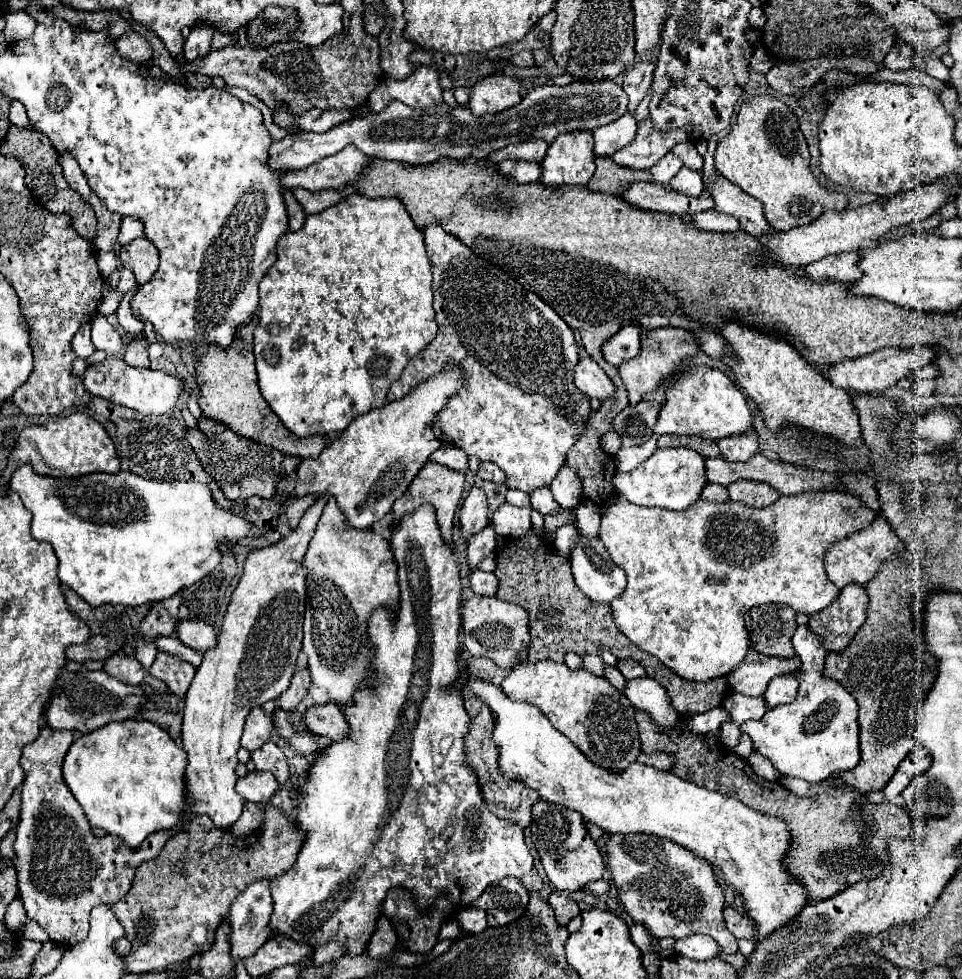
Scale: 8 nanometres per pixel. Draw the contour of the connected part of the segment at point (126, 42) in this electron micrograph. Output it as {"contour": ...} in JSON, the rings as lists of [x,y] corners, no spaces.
{"contour":[[[131,31],[115,42],[117,52],[133,63],[144,64],[152,59],[152,48],[139,33]]]}

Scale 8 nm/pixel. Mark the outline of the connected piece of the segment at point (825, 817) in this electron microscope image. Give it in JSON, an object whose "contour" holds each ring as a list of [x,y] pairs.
{"contour":[[[637,710],[637,726],[643,752],[651,754],[657,750],[665,750],[677,756],[679,764],[677,768],[673,768],[675,776],[681,776],[683,780],[691,780],[705,788],[715,788],[719,794],[735,798],[761,814],[781,818],[793,834],[793,848],[787,854],[789,872],[805,882],[809,898],[813,900],[833,898],[835,894],[841,894],[841,890],[861,880],[873,880],[881,876],[883,868],[889,866],[889,840],[917,838],[913,822],[905,808],[889,802],[871,804],[851,790],[843,790],[837,794],[819,794],[813,798],[797,798],[779,782],[759,778],[751,770],[749,762],[741,760],[731,750],[725,750],[725,746],[711,752],[709,746],[685,726],[683,718],[673,728],[659,728],[649,720],[645,712]]]}

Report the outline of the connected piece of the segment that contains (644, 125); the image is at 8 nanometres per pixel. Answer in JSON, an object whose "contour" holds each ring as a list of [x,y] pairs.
{"contour":[[[643,120],[639,122],[635,140],[629,146],[617,150],[611,158],[617,164],[633,168],[633,170],[649,170],[681,140],[689,140],[687,128],[659,132],[651,126],[651,120]]]}

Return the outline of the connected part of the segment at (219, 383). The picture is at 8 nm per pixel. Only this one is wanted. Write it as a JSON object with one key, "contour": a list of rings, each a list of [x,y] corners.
{"contour":[[[255,316],[249,326],[239,328],[235,342],[227,350],[219,350],[217,346],[207,346],[207,350],[199,352],[199,360],[197,360],[199,406],[207,418],[225,424],[229,430],[233,430],[239,436],[273,446],[279,452],[285,452],[291,456],[317,458],[321,450],[329,444],[329,438],[327,436],[299,438],[291,434],[259,392],[255,358],[253,358],[253,330],[257,322],[259,320]]]}

